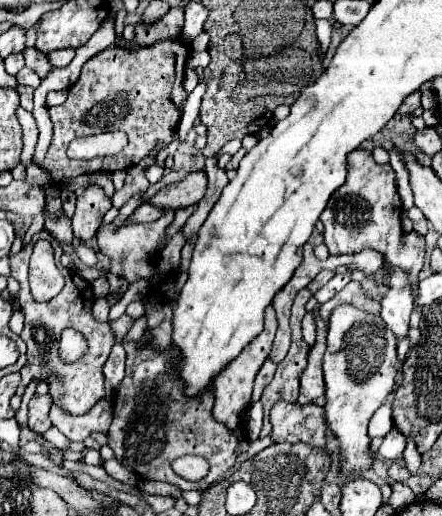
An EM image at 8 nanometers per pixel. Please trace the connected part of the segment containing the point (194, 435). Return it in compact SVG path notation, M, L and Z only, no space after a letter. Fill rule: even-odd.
M127 343L127 367L125 367L125 379L121 381L121 387L113 399L115 417L109 429L109 447L113 449L115 457L119 461L125 459L125 451L131 443L131 469L149 481L165 481L181 491L197 489L205 491L211 487L217 479L221 479L237 461L235 447L237 437L233 433L217 423L211 415L213 409L213 389L207 389L195 399L187 399L181 391L183 383L175 375L175 369L171 367L173 359L177 357L175 349L169 349L165 353L149 351L149 343L145 343L141 349L137 349L137 343ZM181 455L201 455L211 463L209 475L201 483L189 483L173 473L171 461Z

